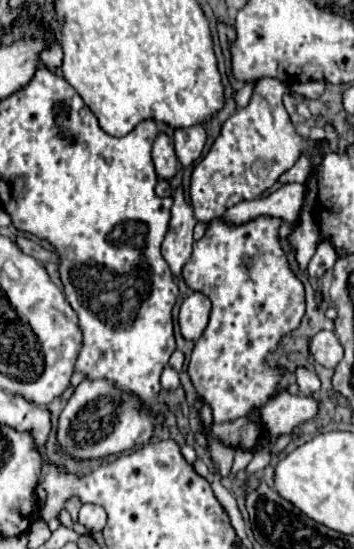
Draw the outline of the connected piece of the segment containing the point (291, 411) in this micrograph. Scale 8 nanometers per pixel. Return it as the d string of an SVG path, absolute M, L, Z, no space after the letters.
M282 390L266 406L262 406L260 412L266 430L272 436L282 436L296 430L302 422L314 418L318 404L310 396L290 396L286 390Z

